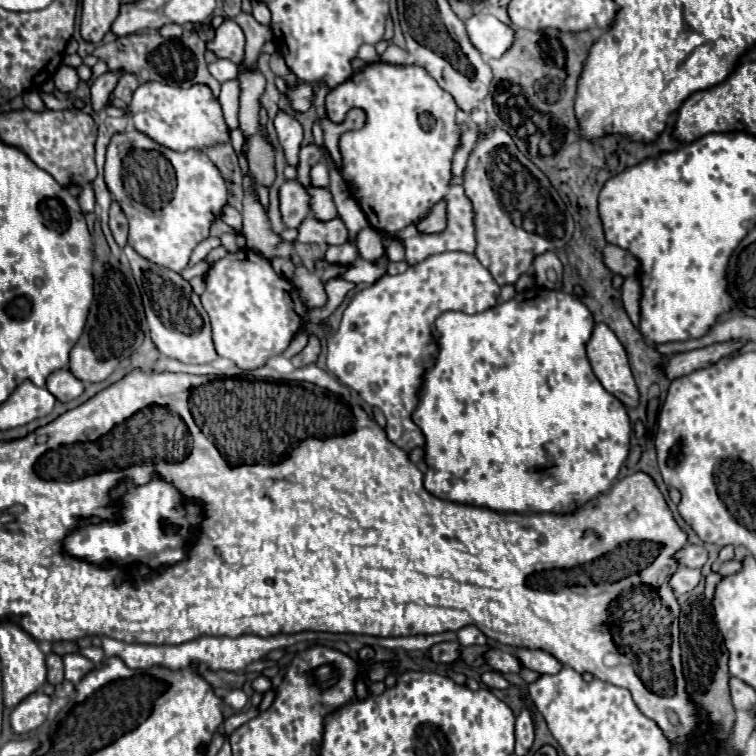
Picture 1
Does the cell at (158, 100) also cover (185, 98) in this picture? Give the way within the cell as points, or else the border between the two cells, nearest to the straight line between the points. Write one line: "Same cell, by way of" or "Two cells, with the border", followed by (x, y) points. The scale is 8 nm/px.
Same cell, by way of (168, 108)

